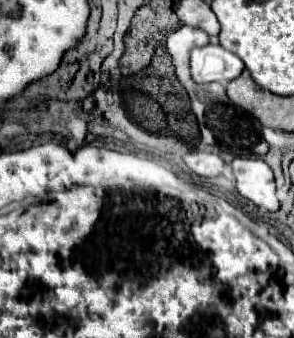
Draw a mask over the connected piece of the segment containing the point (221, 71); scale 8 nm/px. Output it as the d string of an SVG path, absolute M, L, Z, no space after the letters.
M200 46L190 52L190 72L198 84L228 84L244 70L244 62L222 46Z

